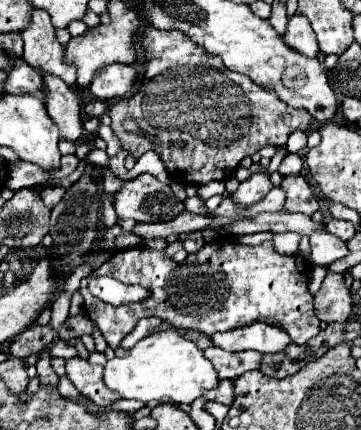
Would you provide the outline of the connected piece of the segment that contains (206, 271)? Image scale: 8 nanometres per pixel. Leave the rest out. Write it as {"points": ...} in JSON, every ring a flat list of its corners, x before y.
{"points":[[264,241,258,247,240,243,214,243,212,247,214,259,212,255,206,257,202,249,188,255,182,263,176,263,166,257,164,251,150,247,114,251,94,275,110,275,126,283,138,283,150,289,150,297,142,303,112,307,92,297,86,285,82,285,80,293,84,297,86,315,102,331,112,349,122,343,142,317,158,317,176,329,192,329,204,335,264,321,284,329,296,345,304,345,320,331,320,319,312,309,312,295,308,291,310,263,306,263,304,257,278,255,272,241]]}

